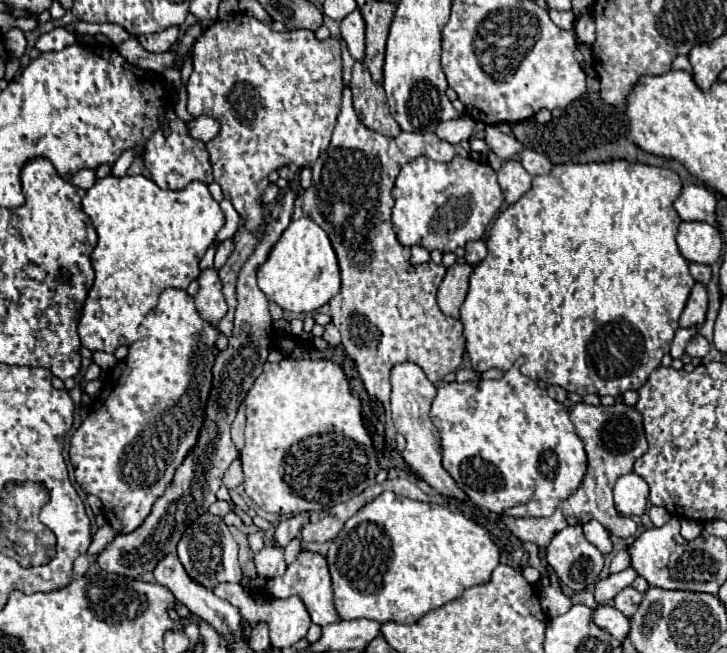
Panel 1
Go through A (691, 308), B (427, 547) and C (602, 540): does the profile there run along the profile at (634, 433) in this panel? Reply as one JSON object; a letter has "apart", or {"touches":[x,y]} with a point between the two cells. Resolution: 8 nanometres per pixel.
{"A":"apart","B":"apart","C":{"touches":[598,521]}}

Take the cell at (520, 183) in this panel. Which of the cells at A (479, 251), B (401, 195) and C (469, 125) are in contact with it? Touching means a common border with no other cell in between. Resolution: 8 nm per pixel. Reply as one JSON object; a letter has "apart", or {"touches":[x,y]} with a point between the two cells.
{"A":"apart","B":{"touches":[500,187]},"C":"apart"}

